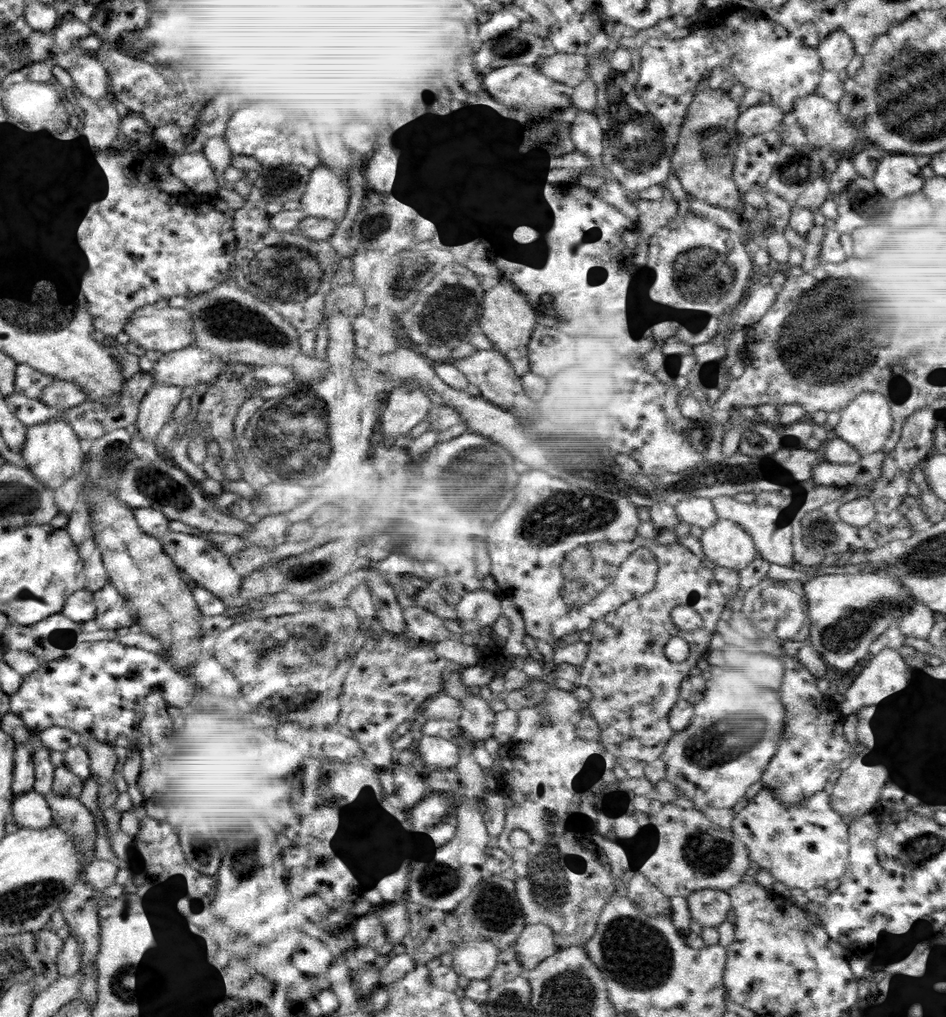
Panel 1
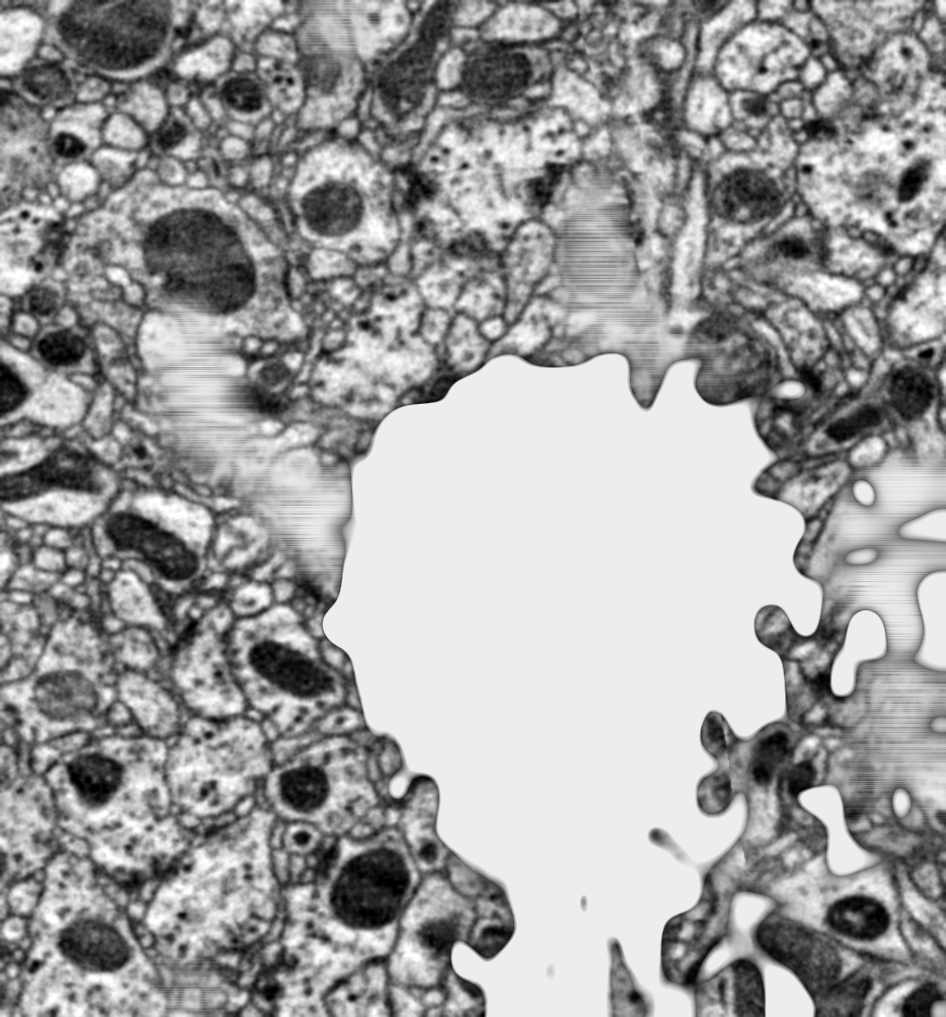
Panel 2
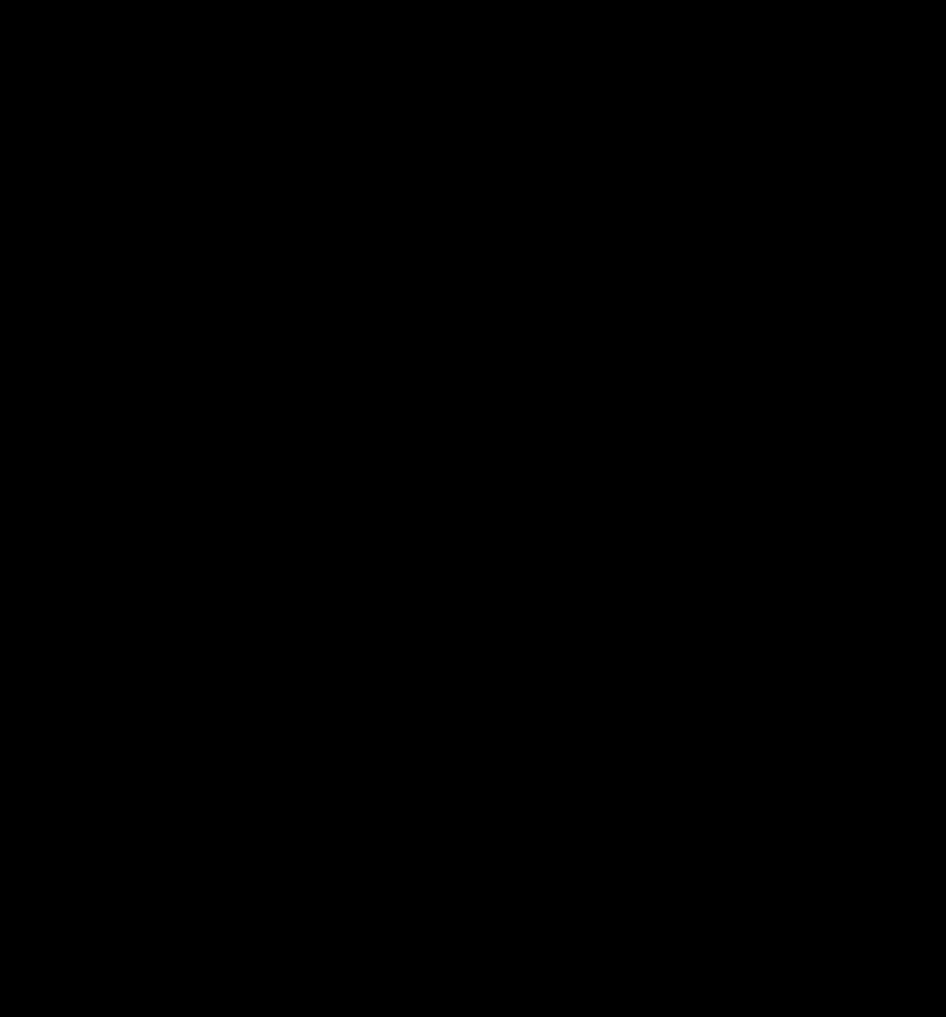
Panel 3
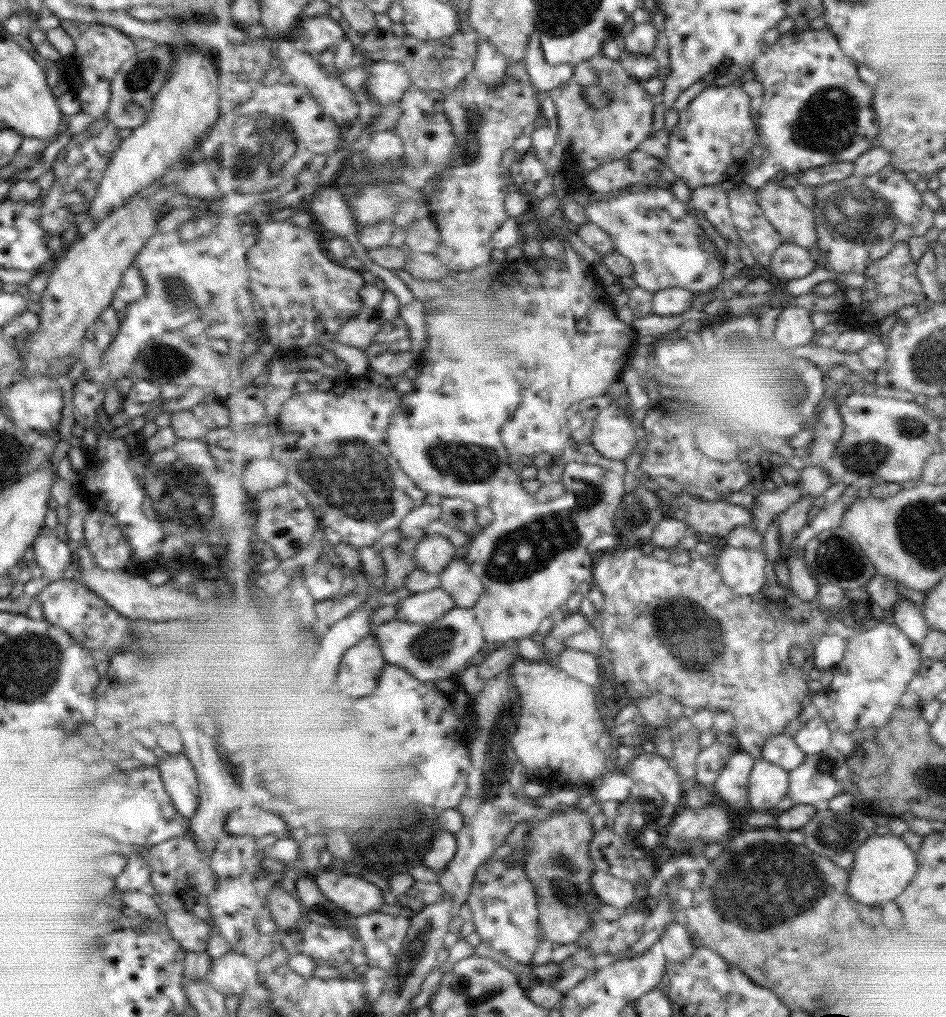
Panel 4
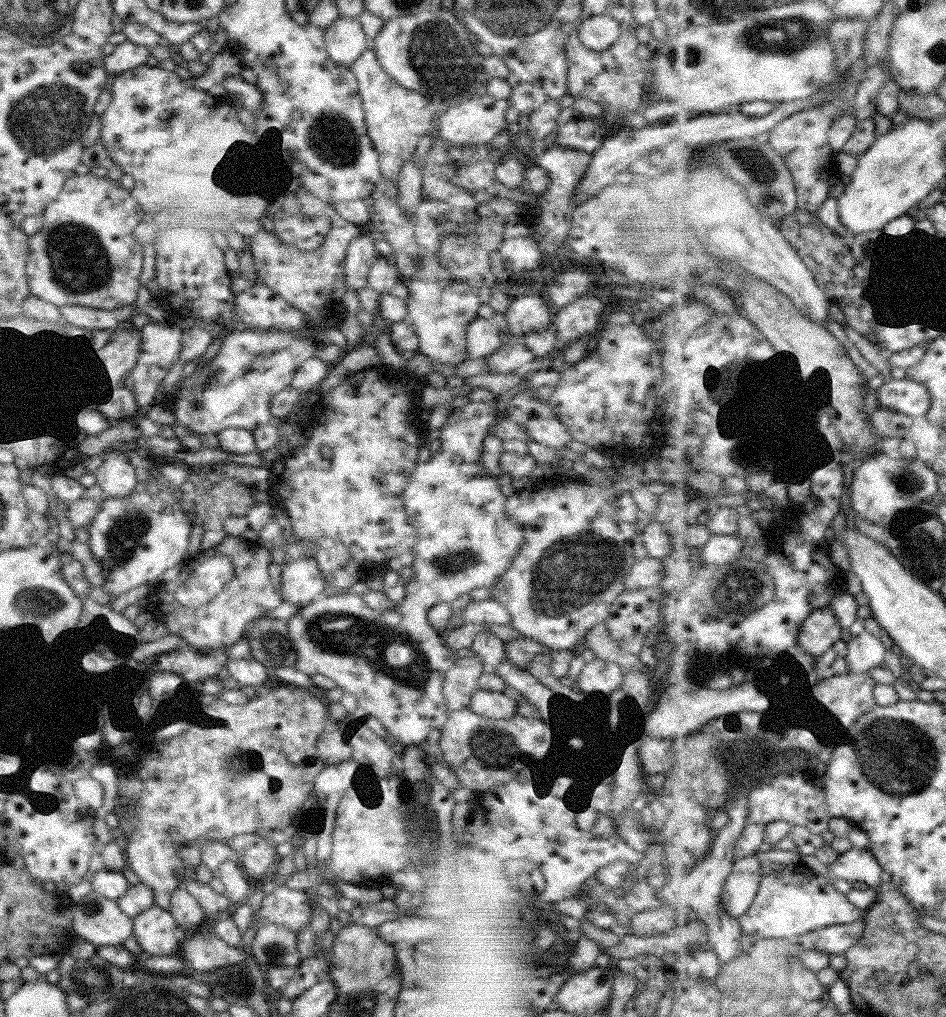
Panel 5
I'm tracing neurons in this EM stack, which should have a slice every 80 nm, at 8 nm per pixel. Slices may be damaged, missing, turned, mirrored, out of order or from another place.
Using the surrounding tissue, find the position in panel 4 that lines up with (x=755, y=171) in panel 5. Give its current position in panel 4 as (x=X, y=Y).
(x=150, y=78)

